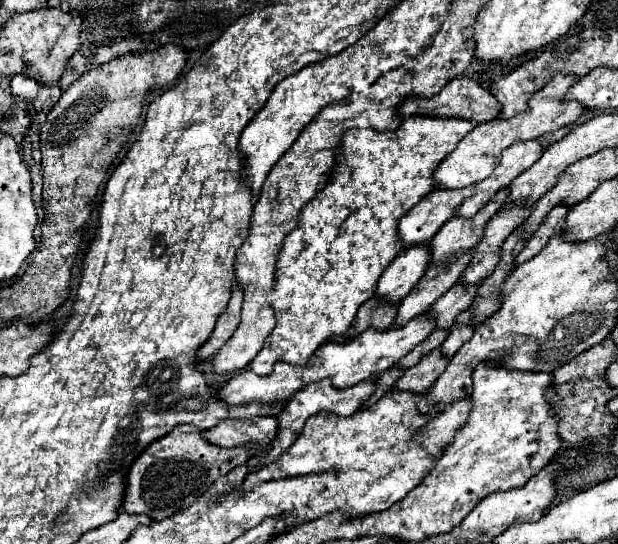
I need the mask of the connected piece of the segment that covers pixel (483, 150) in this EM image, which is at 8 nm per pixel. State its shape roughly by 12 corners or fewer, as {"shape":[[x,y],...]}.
{"shape":[[557,73],[511,121],[469,131],[433,173],[439,189],[489,177],[501,151],[579,119]]}

